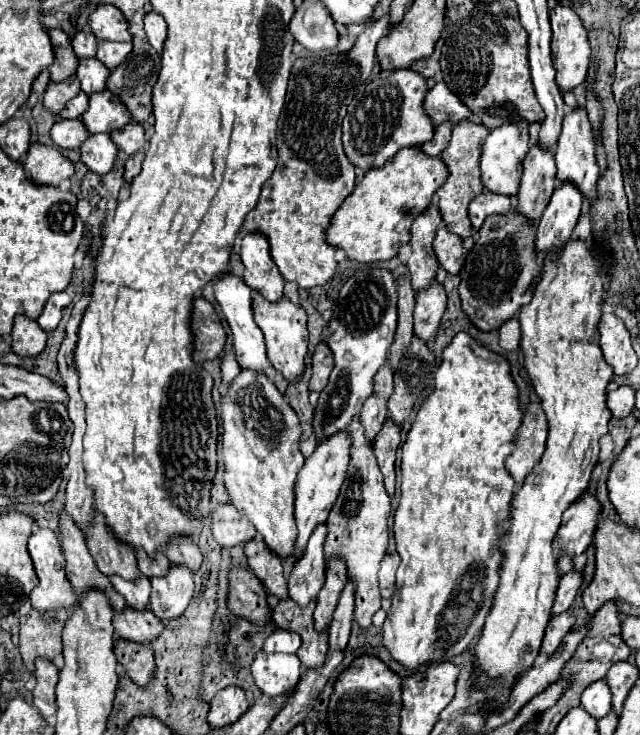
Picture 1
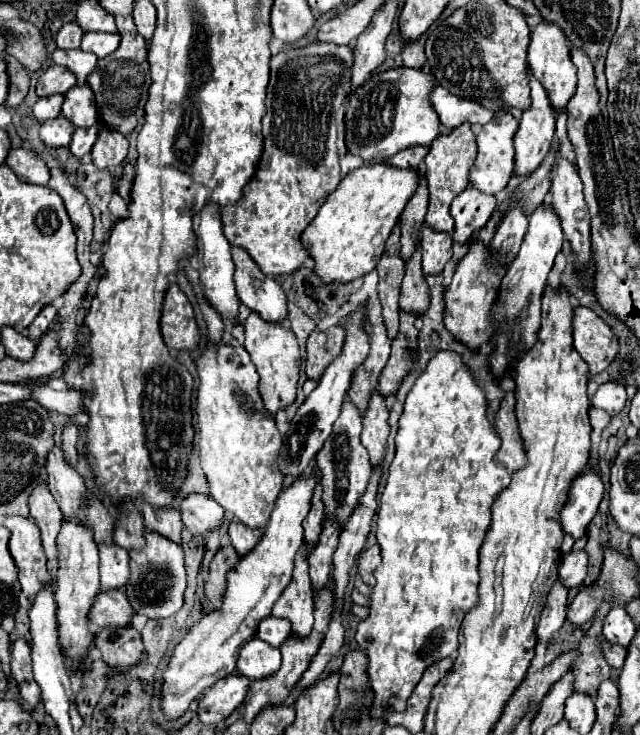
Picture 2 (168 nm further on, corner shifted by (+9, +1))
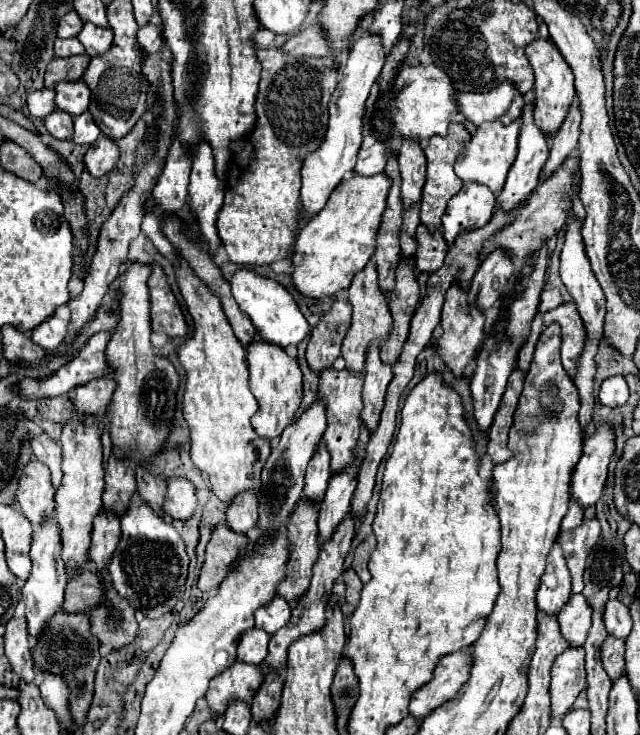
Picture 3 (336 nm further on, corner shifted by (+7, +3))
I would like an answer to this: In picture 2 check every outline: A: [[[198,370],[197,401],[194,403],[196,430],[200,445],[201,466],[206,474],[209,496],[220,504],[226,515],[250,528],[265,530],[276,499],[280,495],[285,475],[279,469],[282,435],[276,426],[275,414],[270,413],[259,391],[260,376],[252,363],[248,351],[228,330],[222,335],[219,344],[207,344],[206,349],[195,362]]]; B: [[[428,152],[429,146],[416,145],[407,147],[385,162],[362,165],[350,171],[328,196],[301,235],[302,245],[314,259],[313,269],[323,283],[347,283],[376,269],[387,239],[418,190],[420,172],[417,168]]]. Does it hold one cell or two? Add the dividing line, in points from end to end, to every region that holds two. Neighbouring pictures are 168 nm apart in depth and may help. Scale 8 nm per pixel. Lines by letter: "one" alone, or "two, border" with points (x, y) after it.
A: one
B: two, border (385, 162), (401, 167), (413, 166), (416, 168)

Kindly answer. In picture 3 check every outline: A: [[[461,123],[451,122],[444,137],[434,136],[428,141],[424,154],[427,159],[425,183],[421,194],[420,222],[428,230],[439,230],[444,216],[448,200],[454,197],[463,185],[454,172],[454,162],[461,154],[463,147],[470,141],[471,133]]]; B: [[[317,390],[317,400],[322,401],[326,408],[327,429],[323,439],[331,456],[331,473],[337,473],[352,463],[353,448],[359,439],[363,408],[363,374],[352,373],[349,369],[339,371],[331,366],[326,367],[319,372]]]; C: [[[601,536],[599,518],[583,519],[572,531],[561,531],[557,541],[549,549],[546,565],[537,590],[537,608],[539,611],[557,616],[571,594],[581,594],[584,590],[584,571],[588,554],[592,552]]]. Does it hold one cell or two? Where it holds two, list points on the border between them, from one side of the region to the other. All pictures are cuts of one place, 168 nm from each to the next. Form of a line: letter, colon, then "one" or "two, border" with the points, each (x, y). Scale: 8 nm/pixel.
A: one
B: one
C: two, border (557, 539), (568, 569), (571, 593)

